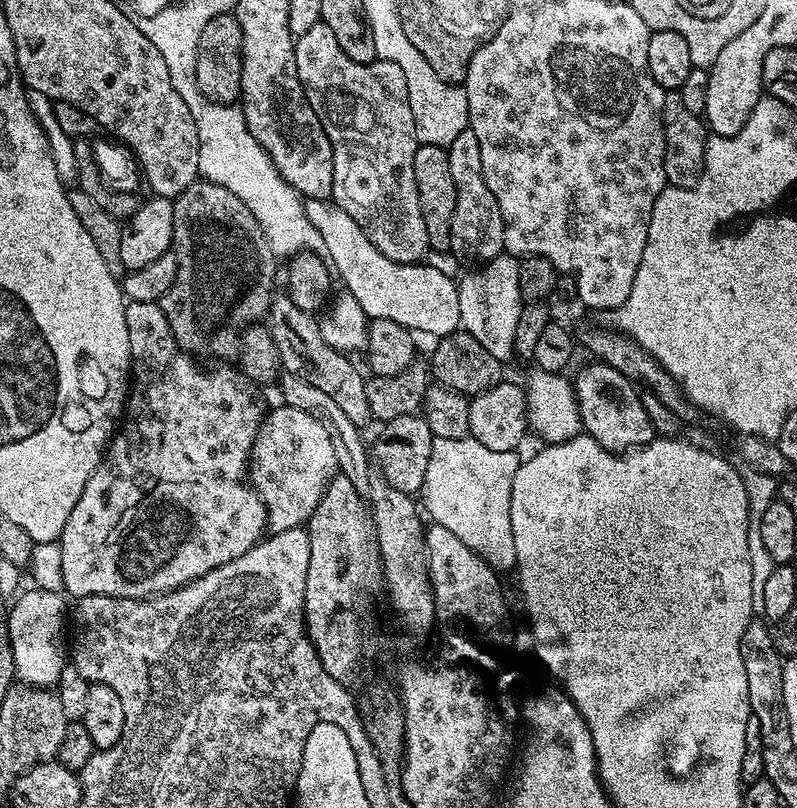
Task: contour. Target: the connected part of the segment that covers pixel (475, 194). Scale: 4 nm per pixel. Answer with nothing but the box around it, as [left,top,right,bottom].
[447,127,504,262]

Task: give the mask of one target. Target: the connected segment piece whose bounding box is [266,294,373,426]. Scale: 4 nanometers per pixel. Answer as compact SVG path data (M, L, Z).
M280 294L273 299L268 307L266 325L269 334L273 336L274 344L280 355L283 371L290 376L302 378L302 382L310 382L317 390L323 390L357 426L364 426L367 420L373 419L370 402L366 402L366 379L349 357L338 349L331 348L320 333L320 321L306 310L298 310L294 302L286 294Z

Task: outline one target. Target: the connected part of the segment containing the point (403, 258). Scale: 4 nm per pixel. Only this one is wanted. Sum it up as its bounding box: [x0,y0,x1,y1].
[295,22,430,264]

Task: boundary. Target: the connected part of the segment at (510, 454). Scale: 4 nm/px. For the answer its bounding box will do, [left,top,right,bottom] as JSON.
[418,435,522,574]

